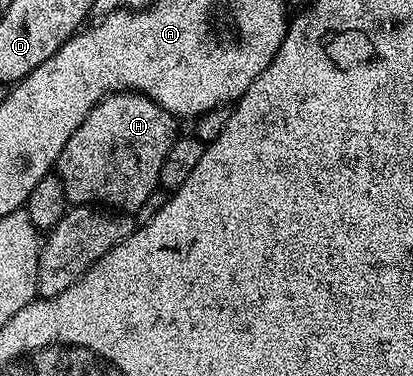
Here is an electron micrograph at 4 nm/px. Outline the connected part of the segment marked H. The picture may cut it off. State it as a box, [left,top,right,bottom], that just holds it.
[56,92,176,214]

